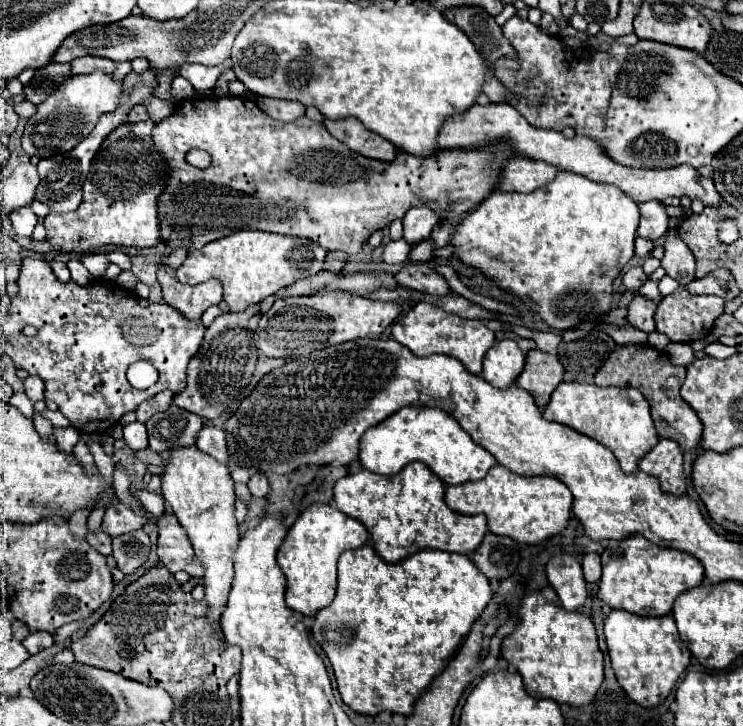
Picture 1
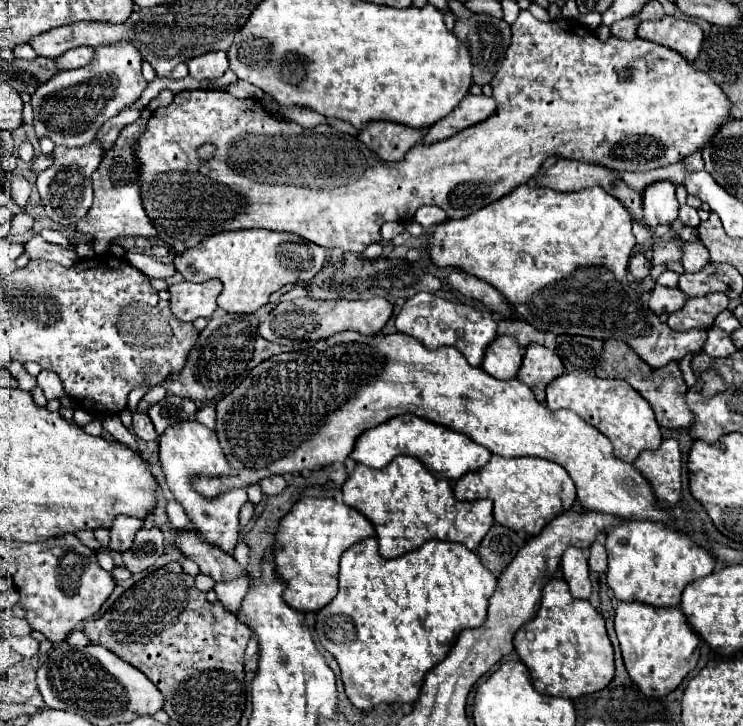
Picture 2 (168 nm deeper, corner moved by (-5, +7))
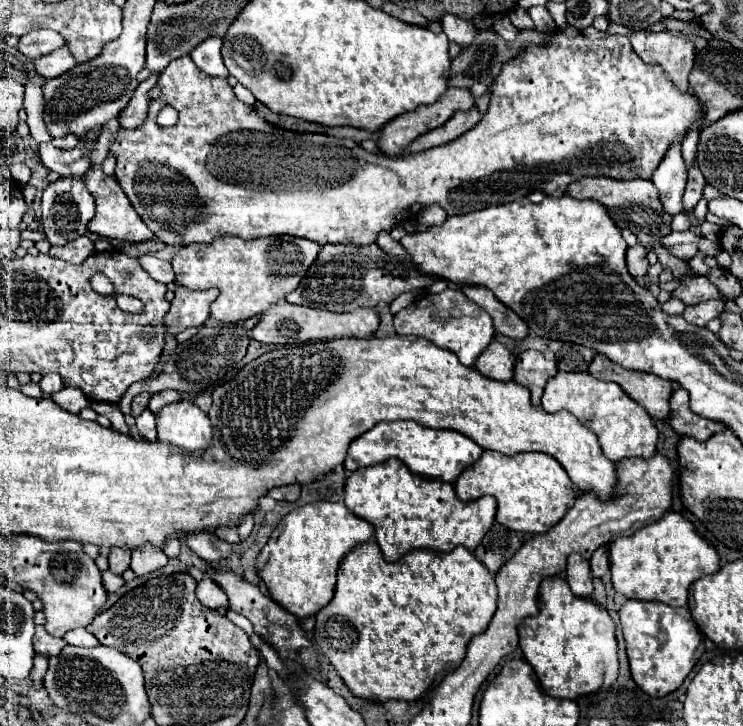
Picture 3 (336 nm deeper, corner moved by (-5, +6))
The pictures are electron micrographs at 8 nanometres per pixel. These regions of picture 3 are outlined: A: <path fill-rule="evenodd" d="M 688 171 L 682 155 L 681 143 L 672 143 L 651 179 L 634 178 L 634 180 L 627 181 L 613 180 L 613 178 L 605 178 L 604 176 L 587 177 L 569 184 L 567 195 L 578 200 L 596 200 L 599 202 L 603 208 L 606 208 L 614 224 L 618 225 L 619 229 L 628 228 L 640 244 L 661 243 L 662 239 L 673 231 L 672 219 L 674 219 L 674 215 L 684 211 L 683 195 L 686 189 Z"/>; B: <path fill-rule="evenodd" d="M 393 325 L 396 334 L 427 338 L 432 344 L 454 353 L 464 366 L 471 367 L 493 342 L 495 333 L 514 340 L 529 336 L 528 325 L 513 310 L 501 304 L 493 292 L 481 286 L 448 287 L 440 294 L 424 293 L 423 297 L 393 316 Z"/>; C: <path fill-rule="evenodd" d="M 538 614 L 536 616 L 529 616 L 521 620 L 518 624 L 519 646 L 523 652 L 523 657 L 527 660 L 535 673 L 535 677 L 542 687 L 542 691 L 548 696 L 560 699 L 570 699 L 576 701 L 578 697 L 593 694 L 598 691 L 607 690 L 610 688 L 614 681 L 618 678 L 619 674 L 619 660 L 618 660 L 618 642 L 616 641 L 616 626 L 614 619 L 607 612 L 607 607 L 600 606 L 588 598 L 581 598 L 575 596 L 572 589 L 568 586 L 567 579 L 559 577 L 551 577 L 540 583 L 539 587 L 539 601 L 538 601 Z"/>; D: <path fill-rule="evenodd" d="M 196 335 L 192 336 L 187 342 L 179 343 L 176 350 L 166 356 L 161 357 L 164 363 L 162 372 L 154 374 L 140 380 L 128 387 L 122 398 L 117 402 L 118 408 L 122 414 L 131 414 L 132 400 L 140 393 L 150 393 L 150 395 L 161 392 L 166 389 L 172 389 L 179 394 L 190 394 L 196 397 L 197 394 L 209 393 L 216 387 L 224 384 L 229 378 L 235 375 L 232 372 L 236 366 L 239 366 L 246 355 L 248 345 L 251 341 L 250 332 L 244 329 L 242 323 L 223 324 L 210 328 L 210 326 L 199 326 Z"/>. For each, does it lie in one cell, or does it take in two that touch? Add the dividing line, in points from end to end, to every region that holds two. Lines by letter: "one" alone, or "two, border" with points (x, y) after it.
A: two, border (651, 179), (659, 194), (662, 207), (673, 215)
B: two, border (461, 287), (461, 290), (491, 317), (495, 332)
C: one
D: one

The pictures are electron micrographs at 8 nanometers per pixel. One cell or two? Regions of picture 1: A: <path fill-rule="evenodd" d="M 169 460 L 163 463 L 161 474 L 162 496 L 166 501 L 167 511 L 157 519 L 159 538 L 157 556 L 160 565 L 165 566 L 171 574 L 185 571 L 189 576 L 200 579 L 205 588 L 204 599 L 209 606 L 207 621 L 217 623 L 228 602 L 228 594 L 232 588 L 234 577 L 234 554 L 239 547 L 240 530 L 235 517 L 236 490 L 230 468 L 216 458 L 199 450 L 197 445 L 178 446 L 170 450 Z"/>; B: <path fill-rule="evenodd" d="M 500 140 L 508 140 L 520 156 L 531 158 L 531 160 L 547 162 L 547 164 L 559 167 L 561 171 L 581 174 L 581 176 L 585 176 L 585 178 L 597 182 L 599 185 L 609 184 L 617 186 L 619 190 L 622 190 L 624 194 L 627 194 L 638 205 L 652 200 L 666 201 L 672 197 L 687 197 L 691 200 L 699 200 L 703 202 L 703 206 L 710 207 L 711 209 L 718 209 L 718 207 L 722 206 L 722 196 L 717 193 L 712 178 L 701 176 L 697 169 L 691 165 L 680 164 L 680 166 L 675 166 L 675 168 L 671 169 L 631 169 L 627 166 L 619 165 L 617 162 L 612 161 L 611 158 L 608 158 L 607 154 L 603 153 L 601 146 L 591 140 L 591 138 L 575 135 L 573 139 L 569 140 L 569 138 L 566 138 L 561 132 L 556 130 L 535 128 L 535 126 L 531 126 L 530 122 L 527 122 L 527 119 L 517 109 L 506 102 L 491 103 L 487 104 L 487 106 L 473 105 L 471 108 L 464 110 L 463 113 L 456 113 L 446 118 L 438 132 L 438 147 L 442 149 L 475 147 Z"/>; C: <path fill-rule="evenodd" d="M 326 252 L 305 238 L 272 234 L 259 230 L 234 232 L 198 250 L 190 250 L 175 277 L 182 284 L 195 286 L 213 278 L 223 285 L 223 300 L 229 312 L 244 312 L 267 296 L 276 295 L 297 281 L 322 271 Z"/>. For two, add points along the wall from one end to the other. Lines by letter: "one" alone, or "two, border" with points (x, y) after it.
A: two, border (167, 509), (174, 514), (178, 523), (186, 532), (193, 553), (203, 566), (201, 579)
B: one
C: one

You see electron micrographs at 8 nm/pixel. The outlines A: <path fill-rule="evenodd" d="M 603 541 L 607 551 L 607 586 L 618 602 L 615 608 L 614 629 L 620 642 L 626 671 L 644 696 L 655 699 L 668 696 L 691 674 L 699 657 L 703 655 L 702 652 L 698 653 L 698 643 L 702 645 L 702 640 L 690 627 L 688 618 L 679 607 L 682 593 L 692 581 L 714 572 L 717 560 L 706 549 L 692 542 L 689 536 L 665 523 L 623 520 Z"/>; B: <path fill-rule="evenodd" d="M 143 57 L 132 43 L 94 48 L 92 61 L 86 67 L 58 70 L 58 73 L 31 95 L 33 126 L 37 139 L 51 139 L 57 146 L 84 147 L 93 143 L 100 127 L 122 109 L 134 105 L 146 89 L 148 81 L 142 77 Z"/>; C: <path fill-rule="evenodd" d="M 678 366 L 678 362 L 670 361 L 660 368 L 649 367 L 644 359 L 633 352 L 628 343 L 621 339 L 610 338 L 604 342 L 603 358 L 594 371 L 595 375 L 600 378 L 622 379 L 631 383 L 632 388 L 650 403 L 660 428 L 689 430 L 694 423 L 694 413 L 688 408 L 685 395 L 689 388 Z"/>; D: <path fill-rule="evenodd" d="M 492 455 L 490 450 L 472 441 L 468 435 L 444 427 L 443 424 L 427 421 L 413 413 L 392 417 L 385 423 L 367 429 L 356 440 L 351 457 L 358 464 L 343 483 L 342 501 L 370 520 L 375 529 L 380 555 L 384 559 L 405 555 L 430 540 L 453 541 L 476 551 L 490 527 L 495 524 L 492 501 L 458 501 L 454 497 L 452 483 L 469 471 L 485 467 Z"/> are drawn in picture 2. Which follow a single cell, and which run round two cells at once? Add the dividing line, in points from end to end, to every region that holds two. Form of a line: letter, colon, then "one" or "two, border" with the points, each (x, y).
A: two, border (618, 602), (638, 600), (656, 607), (678, 606)
B: one
C: one
D: two, border (358, 464), (383, 467), (399, 454), (409, 455), (438, 477), (452, 482)

